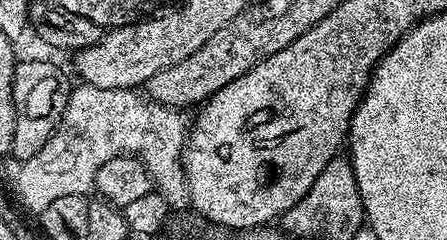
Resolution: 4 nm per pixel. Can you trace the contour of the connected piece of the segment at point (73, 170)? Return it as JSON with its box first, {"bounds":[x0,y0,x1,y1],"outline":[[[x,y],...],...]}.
{"bounds":[18,83,191,213],"outline":[[[82,83],[75,86],[68,97],[68,105],[58,122],[58,128],[48,137],[46,147],[40,149],[30,159],[21,160],[18,171],[18,199],[22,202],[21,210],[41,213],[52,205],[52,201],[69,195],[89,196],[94,191],[94,178],[96,169],[104,165],[104,161],[112,161],[112,157],[133,155],[145,163],[153,190],[166,198],[166,204],[171,212],[189,212],[191,210],[190,194],[186,184],[186,174],[182,168],[182,152],[186,150],[186,137],[188,134],[188,119],[177,107],[166,107],[157,103],[155,99],[139,93],[129,87],[120,89],[100,89],[91,83]]]}

